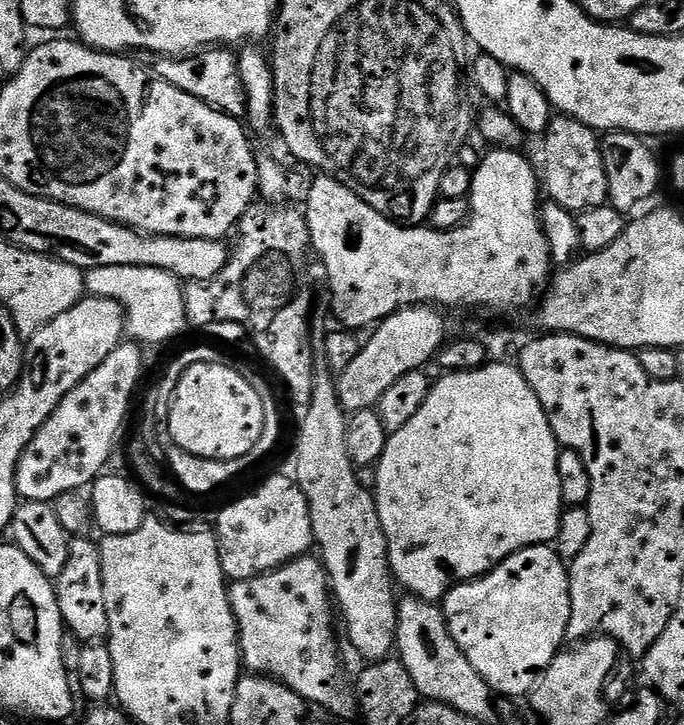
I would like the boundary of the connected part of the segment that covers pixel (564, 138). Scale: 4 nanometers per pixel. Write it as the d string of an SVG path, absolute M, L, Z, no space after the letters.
M560 114L553 118L548 131L542 137L542 143L544 143L542 188L551 203L562 206L567 212L573 214L588 212L591 208L600 208L609 203L608 179L606 178L606 166L602 162L602 154L600 153L600 142L601 137L593 129L578 122L573 116Z

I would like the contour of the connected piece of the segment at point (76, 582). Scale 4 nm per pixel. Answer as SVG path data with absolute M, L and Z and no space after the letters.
M70 539L70 558L66 558L66 570L62 570L62 574L55 577L54 587L65 629L81 642L103 641L108 635L110 614L106 610L100 546L95 539Z

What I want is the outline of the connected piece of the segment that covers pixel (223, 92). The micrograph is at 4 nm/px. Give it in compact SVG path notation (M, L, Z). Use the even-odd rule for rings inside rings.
M213 46L193 52L190 56L161 56L154 52L140 52L138 60L145 68L155 72L158 78L170 82L170 86L178 86L178 90L206 102L222 114L240 118L248 111L248 95L240 77L240 61L237 53L227 47Z

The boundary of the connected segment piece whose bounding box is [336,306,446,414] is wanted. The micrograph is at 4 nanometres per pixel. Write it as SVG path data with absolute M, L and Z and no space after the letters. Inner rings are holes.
M413 306L395 312L375 325L371 333L373 336L363 341L358 358L354 358L354 363L339 373L336 393L345 413L376 408L382 394L386 394L386 390L390 390L390 386L394 386L402 374L423 369L424 363L439 353L446 343L444 320L439 314L432 306Z

